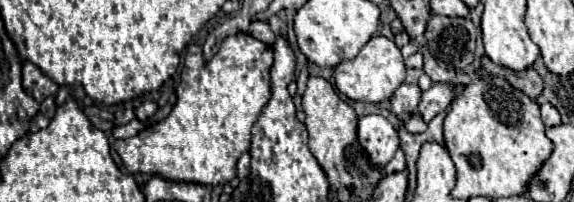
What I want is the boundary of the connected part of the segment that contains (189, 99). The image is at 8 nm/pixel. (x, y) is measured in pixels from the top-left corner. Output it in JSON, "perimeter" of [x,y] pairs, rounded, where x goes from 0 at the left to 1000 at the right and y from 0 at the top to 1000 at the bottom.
{"perimeter":[[[422,158],[390,188],[383,248],[359,327],[354,327],[350,228],[331,223],[300,554],[237,673],[199,703],[216,832],[226,861],[268,861],[300,901],[338,901],[352,921],[401,901],[411,871],[415,782],[436,743],[436,644],[470,495],[474,307],[470,228]]]}

